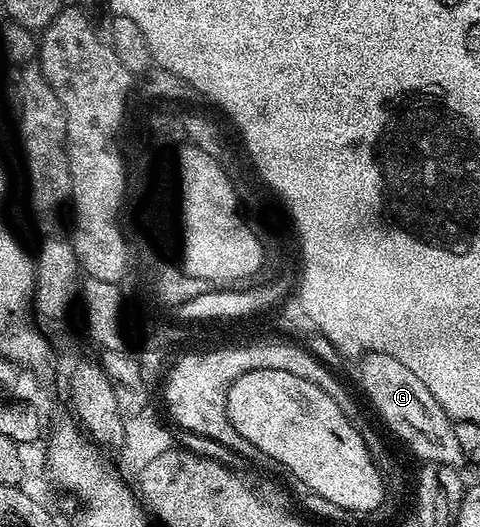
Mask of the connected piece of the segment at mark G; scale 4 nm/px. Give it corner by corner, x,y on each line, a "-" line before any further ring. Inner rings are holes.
371,351
361,356
362,364
358,367
358,379
362,382
362,391
370,398
378,415
390,426
390,431
406,443
414,455
419,455
426,463
443,463
449,467
461,468
464,460
462,450
456,441
454,423
442,406
428,391
428,385
416,377
396,357
379,351

